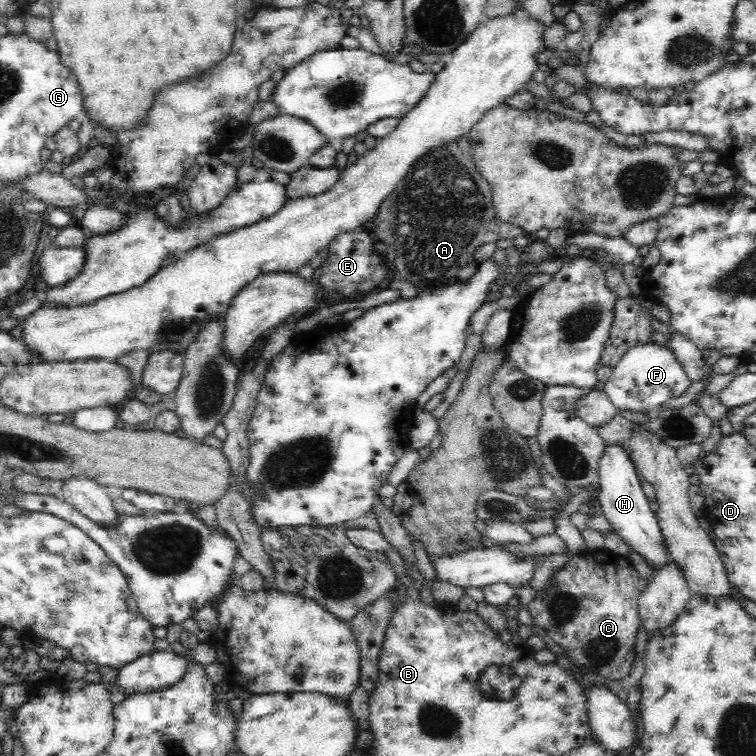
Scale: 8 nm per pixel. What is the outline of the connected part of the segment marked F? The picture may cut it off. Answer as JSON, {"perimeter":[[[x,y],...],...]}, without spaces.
{"perimeter":[[[650,342],[628,347],[624,351],[615,364],[611,377],[604,383],[603,391],[618,410],[632,410],[653,416],[664,408],[668,400],[684,394],[692,383],[692,379],[668,347]]]}

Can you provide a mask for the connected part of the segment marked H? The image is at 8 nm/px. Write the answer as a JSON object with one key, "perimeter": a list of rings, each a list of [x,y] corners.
{"perimeter":[[[606,443],[597,468],[598,484],[597,500],[601,505],[602,514],[605,515],[614,533],[624,539],[632,550],[646,559],[655,570],[664,566],[671,557],[664,551],[664,541],[658,525],[656,512],[650,508],[651,502],[646,498],[640,485],[641,476],[634,462],[624,450],[622,443]]]}

